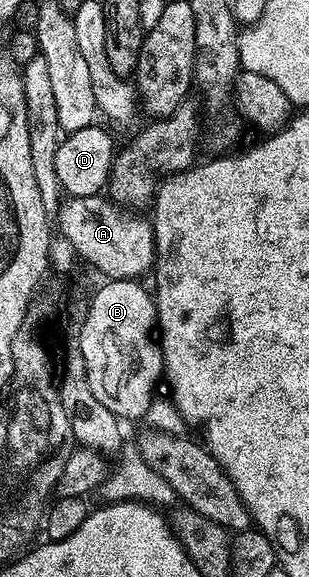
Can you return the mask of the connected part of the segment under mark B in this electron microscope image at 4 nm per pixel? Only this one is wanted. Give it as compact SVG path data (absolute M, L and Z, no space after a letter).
M108 280L95 293L91 293L88 301L86 322L80 331L80 349L82 359L86 362L86 375L90 378L90 390L94 390L94 398L106 406L121 421L143 421L157 395L156 383L161 383L164 376L164 356L160 353L160 345L154 335L156 323L156 301L153 293L148 292L136 280Z

